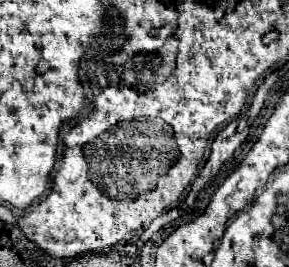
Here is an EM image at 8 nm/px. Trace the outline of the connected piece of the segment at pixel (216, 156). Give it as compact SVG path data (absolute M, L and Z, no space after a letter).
M231 121L213 141L211 147L211 157L207 161L207 169L219 169L233 153L235 149L241 145L239 133L237 133L237 123Z

